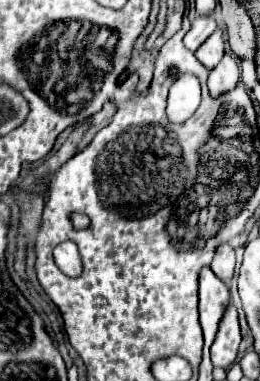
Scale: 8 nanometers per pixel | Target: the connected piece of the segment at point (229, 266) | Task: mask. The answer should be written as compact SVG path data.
M221 244L211 262L211 270L223 282L229 282L235 272L235 250L229 244Z

